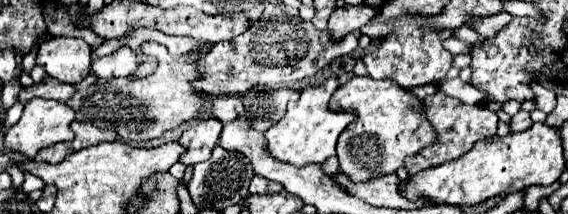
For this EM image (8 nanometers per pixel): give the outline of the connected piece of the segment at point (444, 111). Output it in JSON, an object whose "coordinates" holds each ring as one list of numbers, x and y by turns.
{"coordinates":[[437,92,433,96,427,96,423,100,423,108,425,108,427,120,431,124,439,124,439,128,437,128,437,140,433,142,433,146,423,148,415,156,405,158,405,164,403,166,407,168,407,172,409,174,417,174,417,172,421,172,425,168,433,168,433,166,439,166,443,162,457,160,459,156,463,156,465,152,469,152,475,142,495,136,497,134,497,126,499,126,499,118,489,108,481,108,481,106,483,104,473,104,473,106,463,104,461,100,451,98,451,96,443,94,443,92]]}

